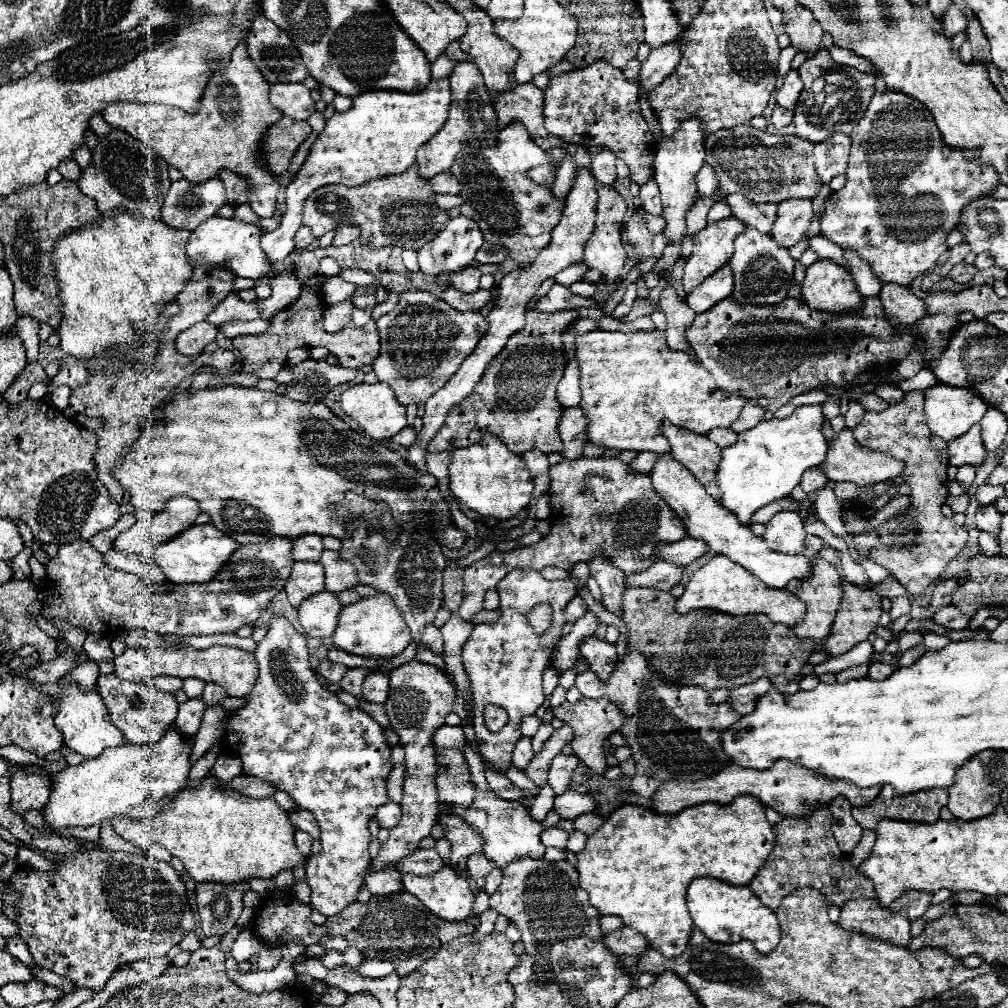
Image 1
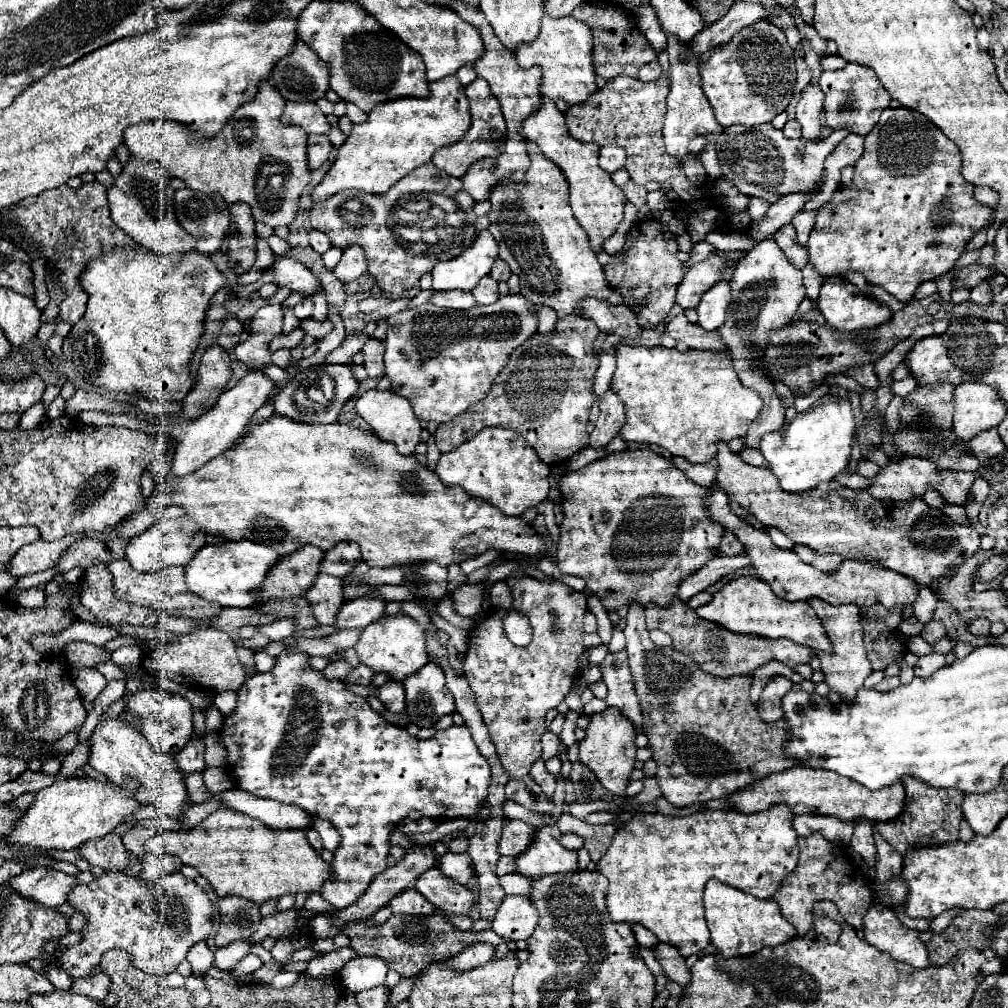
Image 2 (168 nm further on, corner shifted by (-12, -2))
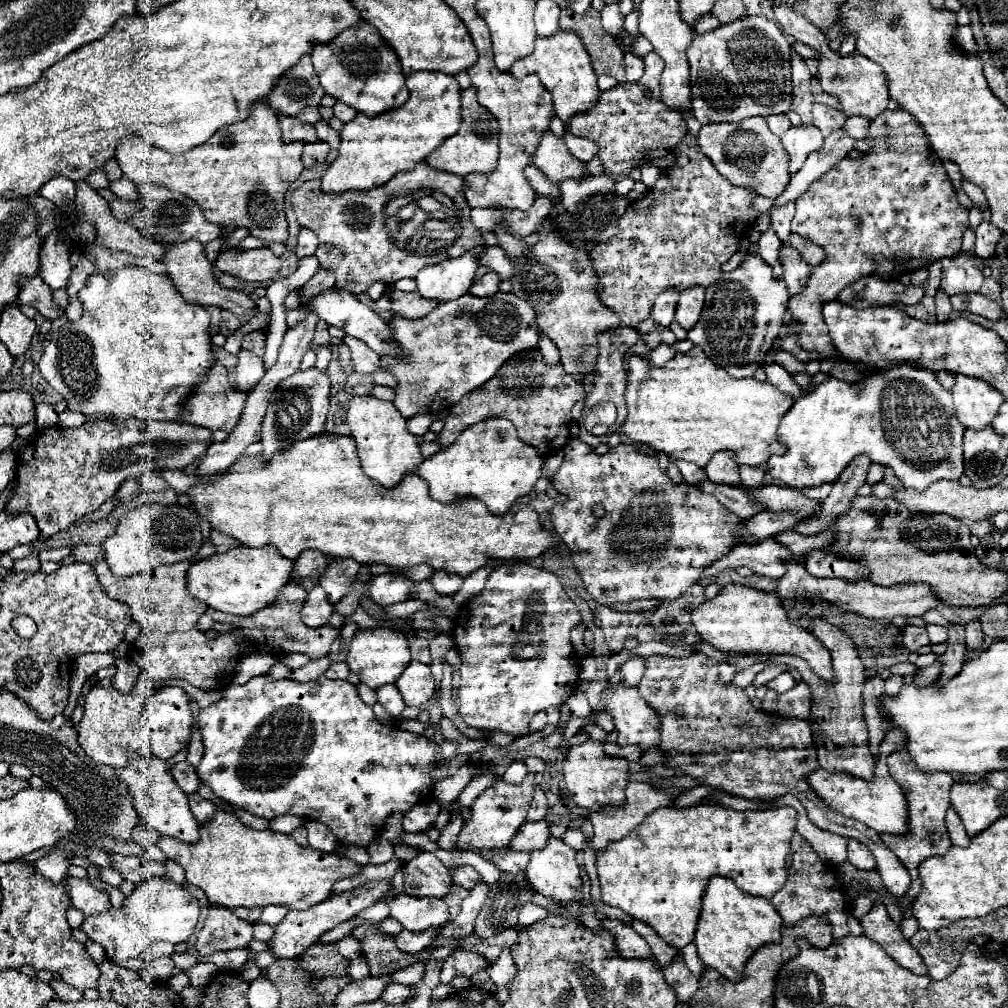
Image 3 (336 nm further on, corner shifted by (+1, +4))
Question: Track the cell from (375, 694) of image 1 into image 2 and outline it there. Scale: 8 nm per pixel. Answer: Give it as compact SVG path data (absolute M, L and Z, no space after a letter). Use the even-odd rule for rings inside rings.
M389 680L381 688L377 688L377 698L385 704L389 712L403 712L405 710L405 690L399 680Z

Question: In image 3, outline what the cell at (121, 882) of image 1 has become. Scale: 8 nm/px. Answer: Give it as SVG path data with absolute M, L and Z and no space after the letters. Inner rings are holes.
M152 878L148 882L138 884L132 896L124 900L120 910L110 908L104 914L84 918L82 930L90 940L104 946L108 960L124 962L136 958L154 940L168 940L172 944L186 942L198 924L198 914L200 914L198 900L192 898L186 888L182 888L172 880Z

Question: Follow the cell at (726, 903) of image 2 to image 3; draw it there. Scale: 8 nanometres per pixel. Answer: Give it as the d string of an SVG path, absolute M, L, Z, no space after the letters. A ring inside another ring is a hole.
M714 876L702 898L702 914L696 928L694 944L702 962L708 968L718 970L728 980L740 980L748 958L764 944L780 942L782 918L766 898L750 896L740 890L732 880Z

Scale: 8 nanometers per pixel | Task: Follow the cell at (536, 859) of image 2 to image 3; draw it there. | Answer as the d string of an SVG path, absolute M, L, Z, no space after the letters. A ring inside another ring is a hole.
M550 836L548 844L544 850L534 850L530 854L530 862L528 862L528 868L524 870L528 880L532 882L532 888L538 890L542 896L546 898L552 898L560 904L568 904L568 902L580 902L582 900L582 878L580 878L580 868L576 864L576 852L564 844L562 840Z

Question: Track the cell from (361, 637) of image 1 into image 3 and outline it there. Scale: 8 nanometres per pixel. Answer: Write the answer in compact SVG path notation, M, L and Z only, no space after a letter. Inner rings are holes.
M372 628L372 630L358 630L356 636L350 642L350 652L346 658L346 664L350 670L360 678L362 684L366 684L372 690L378 690L384 684L394 684L398 676L404 672L404 668L410 662L410 648L408 640L402 632L394 628Z

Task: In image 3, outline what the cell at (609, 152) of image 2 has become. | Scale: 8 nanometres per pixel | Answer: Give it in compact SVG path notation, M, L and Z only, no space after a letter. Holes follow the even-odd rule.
M568 130L564 132L564 142L570 150L572 156L580 158L582 162L588 162L596 156L596 144L592 140L586 140L586 138L578 138L574 134L568 134Z

